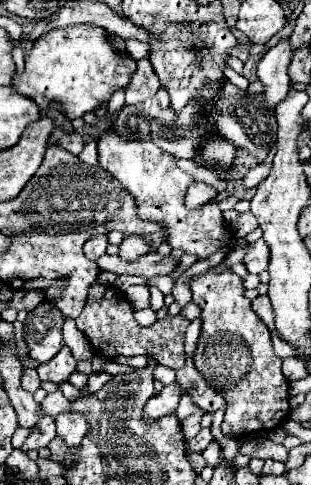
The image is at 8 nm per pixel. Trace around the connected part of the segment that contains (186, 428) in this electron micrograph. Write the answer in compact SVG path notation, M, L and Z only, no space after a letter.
M197 410L193 416L189 416L181 426L183 426L183 434L185 434L185 440L191 440L191 438L195 438L197 436L197 432L201 430L201 426L199 426L199 422L201 422L201 416L203 416L205 412L203 410Z

